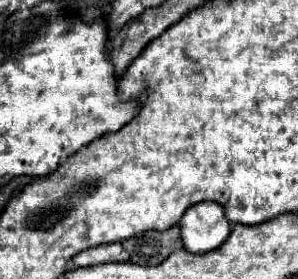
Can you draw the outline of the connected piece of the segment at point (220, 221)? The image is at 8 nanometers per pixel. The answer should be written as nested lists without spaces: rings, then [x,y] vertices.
[[[199,202],[191,206],[179,224],[185,250],[195,254],[215,250],[231,234],[225,210],[215,202]]]

